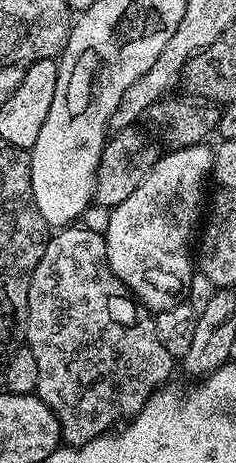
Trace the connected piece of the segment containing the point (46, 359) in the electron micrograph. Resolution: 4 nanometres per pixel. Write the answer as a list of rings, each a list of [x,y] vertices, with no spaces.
[[[75,223],[69,227],[59,228],[55,233],[58,234],[55,237],[53,234],[47,240],[44,255],[40,259],[40,263],[36,263],[36,267],[30,276],[30,286],[28,287],[28,319],[26,320],[26,336],[24,341],[32,351],[32,355],[36,355],[36,367],[40,370],[36,395],[56,415],[60,431],[62,432],[62,441],[67,446],[77,447],[102,436],[104,433],[111,432],[123,419],[129,419],[137,415],[144,407],[146,400],[157,389],[163,388],[169,382],[166,380],[169,379],[174,365],[176,369],[176,359],[170,354],[168,347],[164,347],[164,343],[160,343],[160,335],[156,335],[155,314],[147,309],[145,305],[141,304],[138,298],[131,293],[130,288],[112,271],[112,267],[106,258],[105,236],[99,230],[97,233],[94,229],[85,229],[82,223]]]

